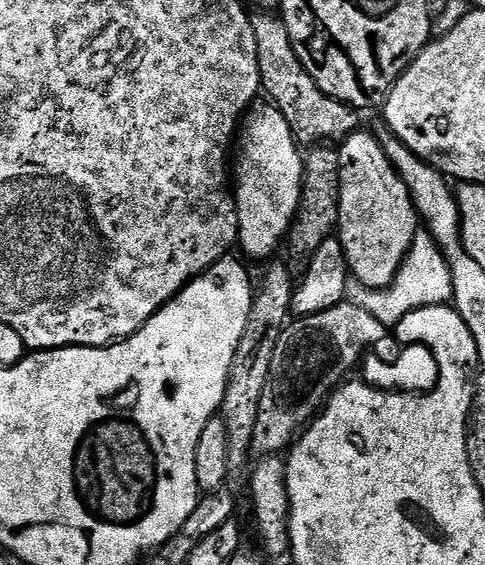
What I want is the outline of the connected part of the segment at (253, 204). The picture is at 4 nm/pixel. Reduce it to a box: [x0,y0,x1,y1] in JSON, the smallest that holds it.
[235,125,305,257]

